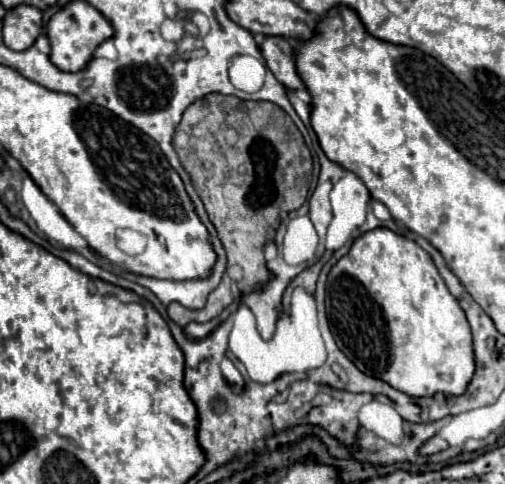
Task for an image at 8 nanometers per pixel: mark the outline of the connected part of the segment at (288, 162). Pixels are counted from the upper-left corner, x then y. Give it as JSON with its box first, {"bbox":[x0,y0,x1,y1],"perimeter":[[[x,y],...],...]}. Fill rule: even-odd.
{"bbox":[167,94,313,326],"perimeter":[[[213,94],[203,100],[197,100],[185,110],[181,124],[175,130],[173,146],[179,154],[181,164],[189,172],[193,186],[199,192],[209,212],[209,218],[215,224],[217,234],[227,250],[225,276],[219,288],[209,294],[207,306],[203,310],[189,310],[177,302],[167,306],[169,318],[179,326],[187,326],[189,322],[207,322],[219,316],[229,304],[233,304],[233,300],[241,298],[241,292],[251,294],[251,292],[263,290],[273,280],[273,272],[267,268],[263,250],[259,248],[255,250],[255,246],[265,246],[273,238],[273,234],[261,234],[261,228],[277,226],[281,212],[293,212],[301,208],[303,202],[307,200],[309,182],[313,176],[313,158],[311,158],[309,148],[303,142],[303,136],[297,132],[297,126],[277,104],[245,102],[235,96],[221,96],[221,94]]]}

